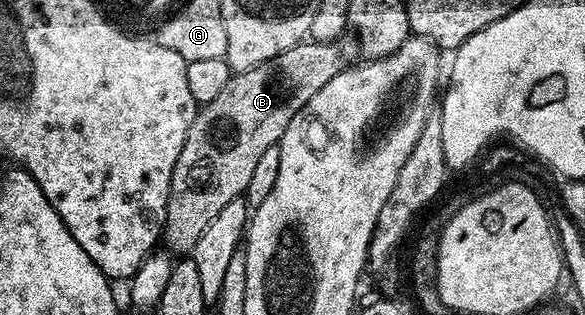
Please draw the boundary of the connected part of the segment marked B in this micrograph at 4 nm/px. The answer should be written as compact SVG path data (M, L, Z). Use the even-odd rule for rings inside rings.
M307 39L288 51L280 51L280 55L260 63L260 67L231 75L220 95L216 95L212 103L199 108L192 127L188 127L186 132L184 151L180 151L180 159L176 159L176 167L172 167L172 187L168 195L166 223L162 227L164 245L166 241L165 248L171 254L193 254L196 239L200 239L204 227L208 227L208 223L212 223L217 213L228 207L232 199L245 194L260 155L275 148L284 131L288 131L288 123L292 123L292 119L304 108L308 99L312 99L312 95L316 95L316 91L320 91L324 83L347 68L346 53L340 45L337 40L320 42Z

